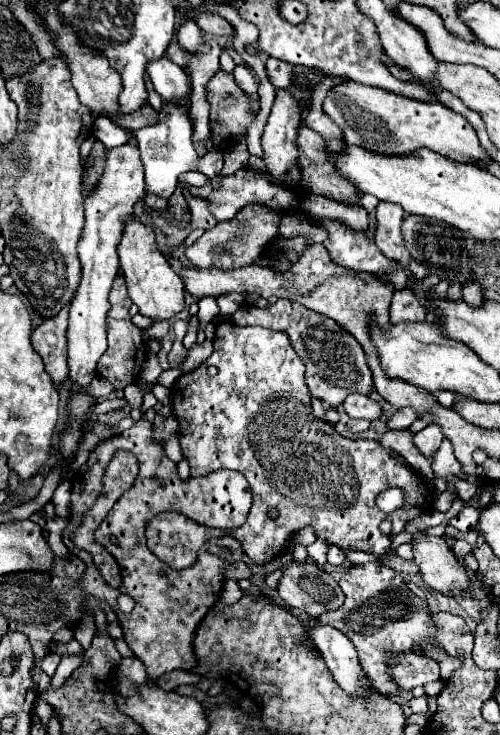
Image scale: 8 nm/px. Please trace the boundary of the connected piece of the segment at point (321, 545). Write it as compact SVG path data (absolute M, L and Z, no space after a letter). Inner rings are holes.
M318 538L314 544L310 544L310 546L308 546L308 556L310 556L318 566L324 566L324 564L326 564L328 548L330 548L330 544L328 544L328 542L324 542L322 538Z

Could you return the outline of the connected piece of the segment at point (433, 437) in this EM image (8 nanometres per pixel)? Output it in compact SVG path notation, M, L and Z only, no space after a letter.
M428 424L424 430L420 430L416 436L414 436L414 444L418 446L418 450L430 458L438 448L440 448L440 442L442 442L442 432L440 432L440 426L438 424Z

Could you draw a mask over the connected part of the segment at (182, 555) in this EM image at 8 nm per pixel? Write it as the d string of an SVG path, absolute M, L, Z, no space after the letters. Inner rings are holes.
M160 512L158 516L154 516L148 524L146 524L146 540L148 540L148 548L162 560L166 562L170 568L176 570L184 570L190 568L196 558L200 548L212 540L218 532L214 532L212 528L200 526L194 520L188 520L188 516L180 514L180 512Z

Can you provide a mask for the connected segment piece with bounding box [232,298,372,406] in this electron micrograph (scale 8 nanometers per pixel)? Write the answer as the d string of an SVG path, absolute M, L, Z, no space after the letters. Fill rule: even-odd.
M280 298L268 308L242 304L242 310L238 310L232 320L238 326L262 326L286 332L294 350L306 364L306 384L310 388L310 394L314 398L320 398L328 406L338 406L348 394L368 394L372 390L372 372L366 364L366 352L356 342L356 338L342 326L338 326L332 318L312 312L288 298Z

